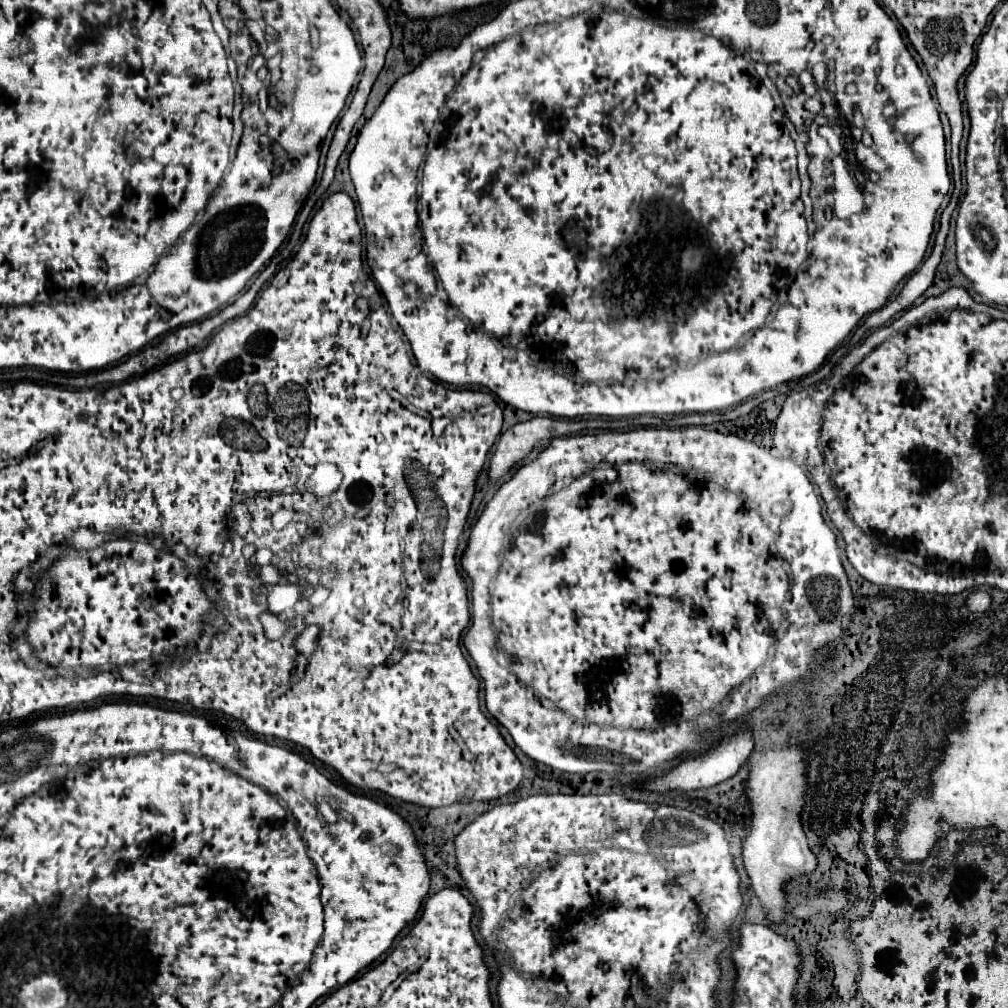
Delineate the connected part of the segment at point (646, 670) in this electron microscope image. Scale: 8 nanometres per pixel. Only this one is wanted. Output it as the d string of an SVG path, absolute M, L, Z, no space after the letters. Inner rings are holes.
M687 426L687 428L670 428L670 430L669 428L639 428L633 430L633 434L631 432L605 432L605 434L597 434L597 436L555 438L533 462L521 466L513 474L513 478L497 490L497 494L493 496L493 500L487 504L487 508L479 516L477 524L473 526L467 550L461 560L463 568L467 570L467 574L473 582L471 626L463 638L463 644L469 650L471 658L475 660L479 676L485 682L487 710L501 726L507 728L513 742L529 758L543 762L555 770L563 770L563 772L577 772L577 774L615 772L615 774L645 776L649 772L649 768L657 770L657 768L663 768L665 762L675 762L675 758L679 760L679 758L699 754L705 746L706 736L716 725L742 720L741 716L749 714L763 696L771 696L775 690L779 690L781 686L785 686L787 682L793 682L797 678L809 678L811 664L817 662L819 650L823 646L827 646L831 640L839 640L837 634L843 634L845 604L853 604L853 596L851 596L851 588L849 588L847 576L845 576L841 560L839 560L835 534L831 532L831 528L827 528L825 520L815 522L815 518L823 520L821 504L819 504L819 498L817 498L809 478L805 476L805 472L795 462L791 462L787 458L775 458L767 450L763 450L763 448L755 446L753 442L747 442L739 436L725 436L716 430L707 430L701 426ZM655 462L667 462L667 464L675 464L679 468L661 466ZM681 468L709 472L715 476L717 482L707 474L683 472ZM565 478L569 478L569 480L575 478L575 482L569 482L567 486L559 486L559 480L565 480Z

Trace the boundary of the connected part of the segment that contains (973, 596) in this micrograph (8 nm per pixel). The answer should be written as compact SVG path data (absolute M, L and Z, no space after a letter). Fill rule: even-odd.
M983 588L973 590L967 598L967 606L969 606L971 612L985 612L991 606L991 594Z

